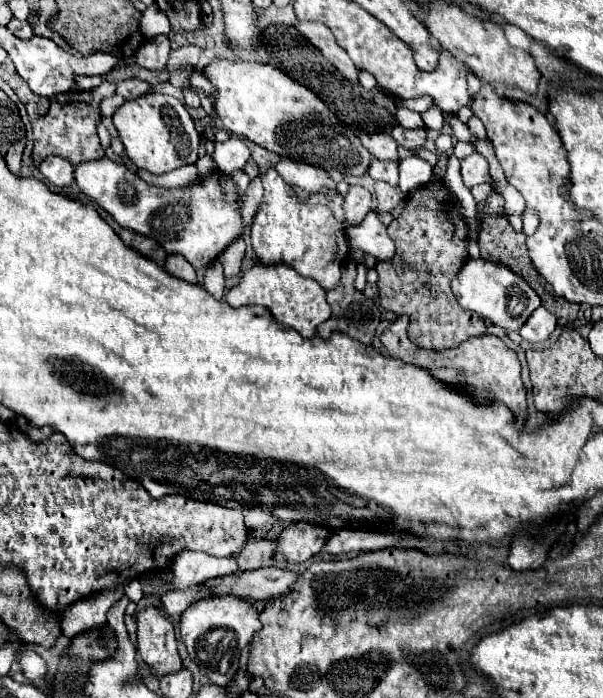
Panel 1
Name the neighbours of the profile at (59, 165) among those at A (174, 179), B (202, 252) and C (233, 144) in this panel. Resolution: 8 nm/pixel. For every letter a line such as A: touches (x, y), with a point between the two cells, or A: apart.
A: apart
B: touches (73, 175)
C: apart

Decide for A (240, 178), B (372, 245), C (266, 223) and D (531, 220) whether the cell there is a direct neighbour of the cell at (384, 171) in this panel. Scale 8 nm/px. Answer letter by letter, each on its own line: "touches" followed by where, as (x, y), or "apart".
A: apart
B: apart
C: apart
D: apart

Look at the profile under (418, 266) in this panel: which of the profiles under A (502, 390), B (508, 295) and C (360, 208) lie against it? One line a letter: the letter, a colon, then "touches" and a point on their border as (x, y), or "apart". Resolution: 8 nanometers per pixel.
A: touches (432, 349)
B: touches (455, 297)
C: apart

